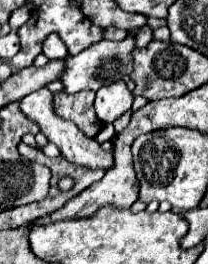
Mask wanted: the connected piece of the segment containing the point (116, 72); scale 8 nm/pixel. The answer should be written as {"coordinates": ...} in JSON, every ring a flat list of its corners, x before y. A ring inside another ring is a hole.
{"coordinates":[[129,34,129,38,125,38,123,42,111,42,111,40,101,40,97,46,93,44,89,50,83,50,75,56,69,56,65,60,65,70,59,76,59,80,63,82,63,92,67,94,77,94,81,90,99,90,101,86,119,82,123,76,131,74,131,66,133,66,133,58,131,58,131,50,135,48,135,38,133,34]]}

